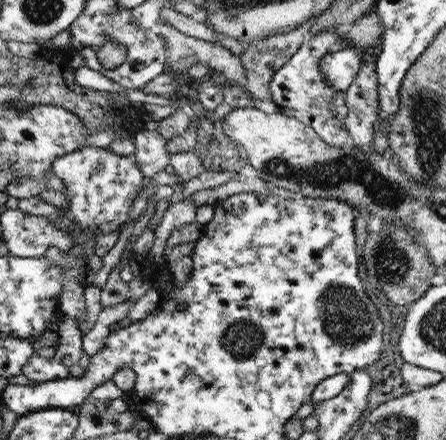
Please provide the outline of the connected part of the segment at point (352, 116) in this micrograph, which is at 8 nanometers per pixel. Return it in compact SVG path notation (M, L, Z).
M370 48L362 56L360 71L345 90L346 130L351 137L352 145L366 146L371 144L374 128L378 122L378 75L376 75L376 60L379 48Z

